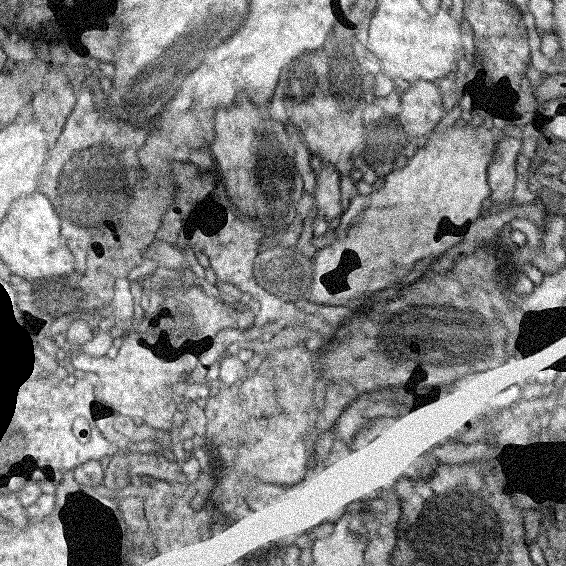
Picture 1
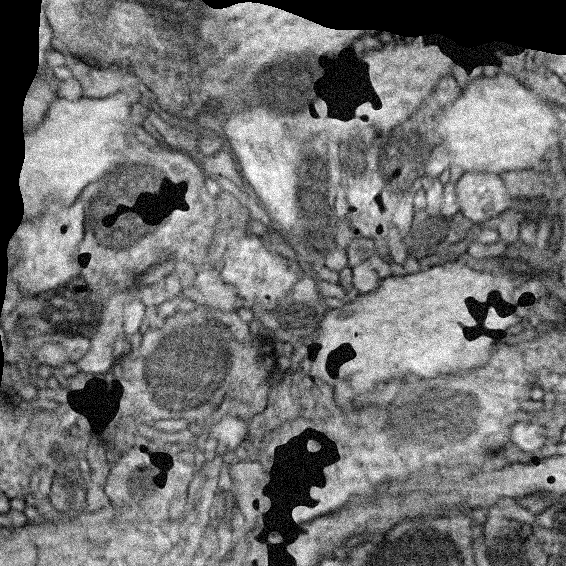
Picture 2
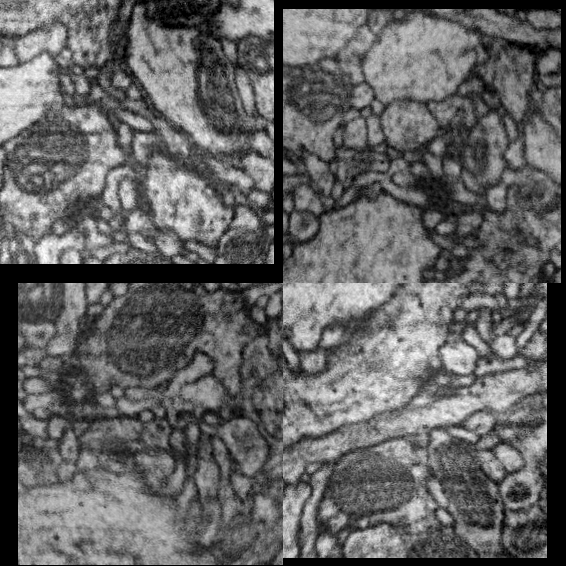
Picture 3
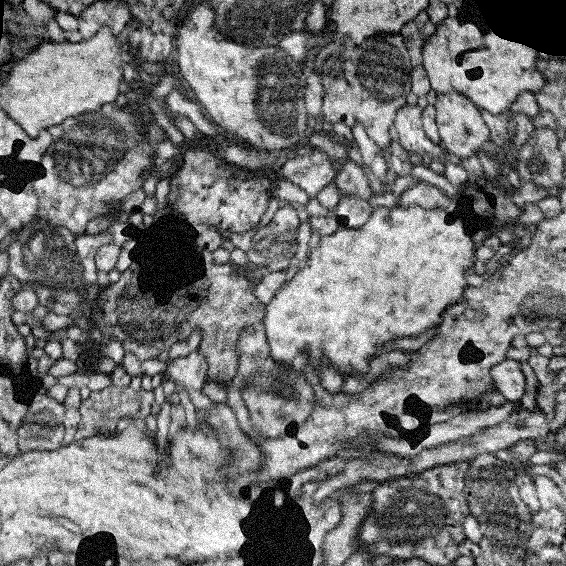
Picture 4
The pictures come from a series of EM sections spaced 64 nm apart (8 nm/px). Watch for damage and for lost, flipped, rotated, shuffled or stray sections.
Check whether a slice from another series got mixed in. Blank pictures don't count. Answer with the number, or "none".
none

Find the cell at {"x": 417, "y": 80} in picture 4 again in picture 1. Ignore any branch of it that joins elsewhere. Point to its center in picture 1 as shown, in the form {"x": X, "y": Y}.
{"x": 366, "y": 59}

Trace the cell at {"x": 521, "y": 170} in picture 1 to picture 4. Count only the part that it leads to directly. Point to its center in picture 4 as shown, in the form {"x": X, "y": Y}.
{"x": 550, "y": 207}

